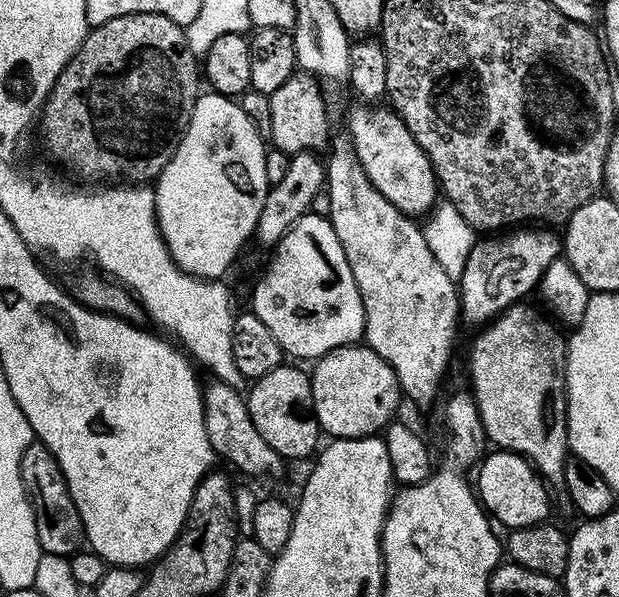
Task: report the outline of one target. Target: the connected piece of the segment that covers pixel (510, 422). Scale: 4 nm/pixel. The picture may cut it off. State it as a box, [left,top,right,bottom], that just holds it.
[468,302,573,513]

